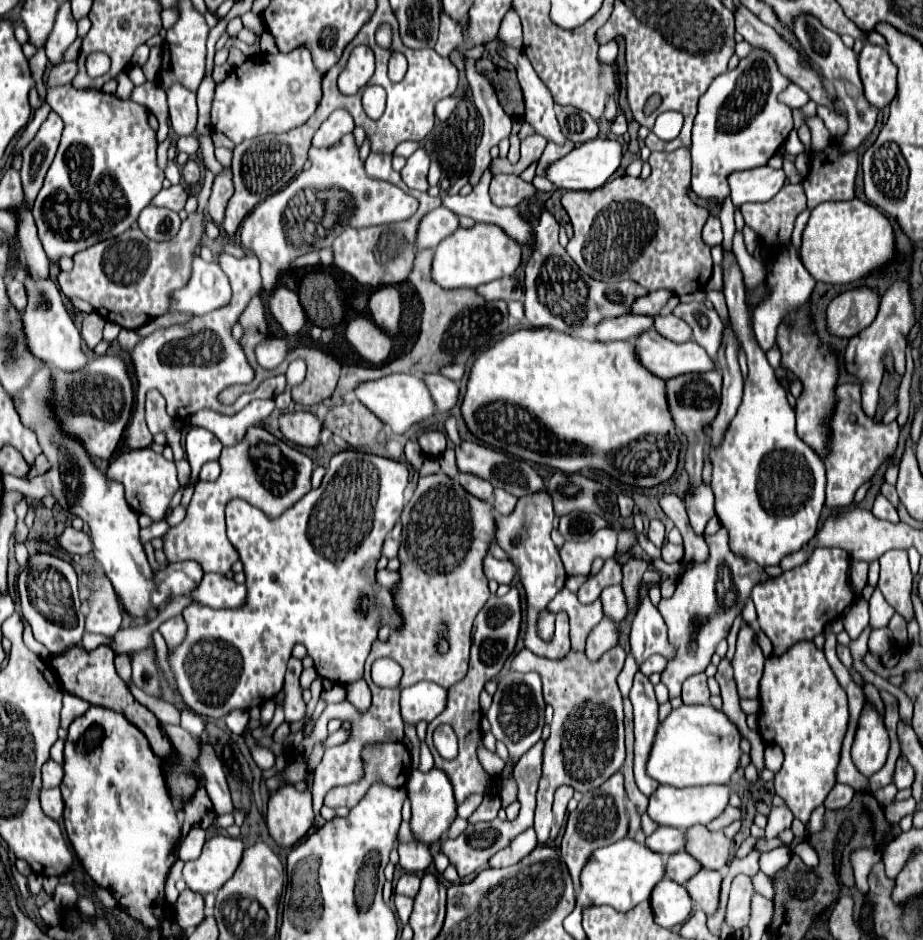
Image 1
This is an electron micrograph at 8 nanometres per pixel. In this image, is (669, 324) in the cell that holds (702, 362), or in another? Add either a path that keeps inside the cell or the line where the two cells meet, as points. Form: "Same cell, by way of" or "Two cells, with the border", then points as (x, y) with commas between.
Two cells, with the border (654, 328), (660, 335), (676, 343), (685, 343), (686, 341), (693, 340)

